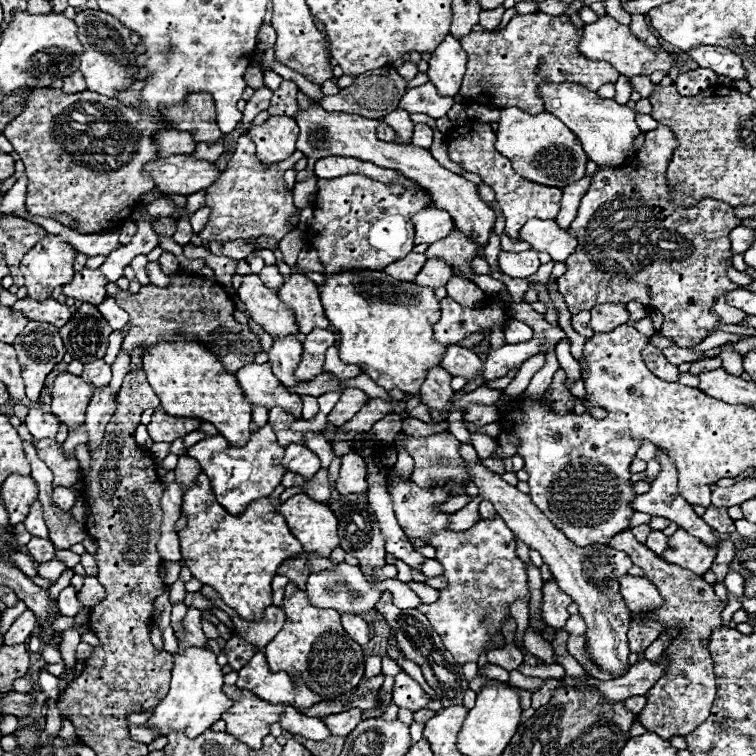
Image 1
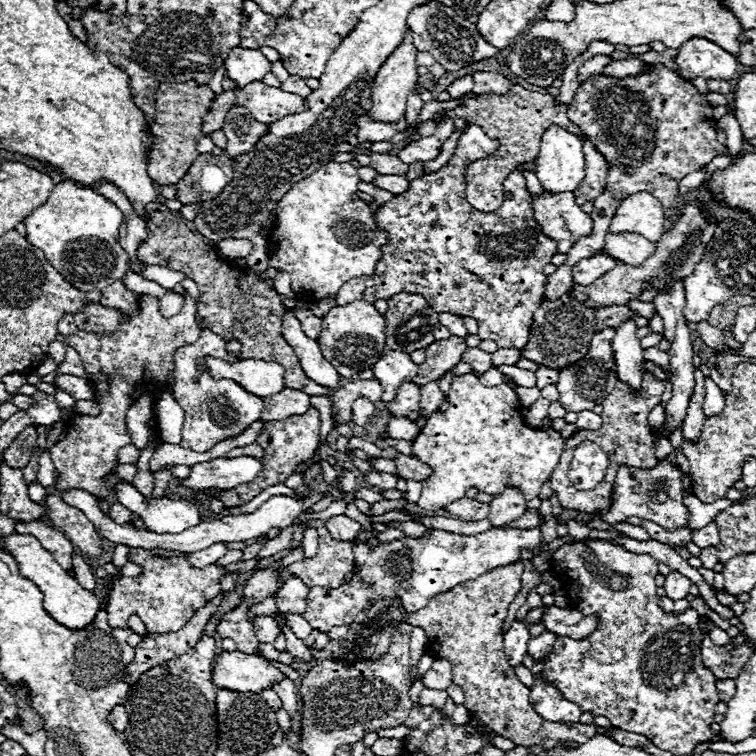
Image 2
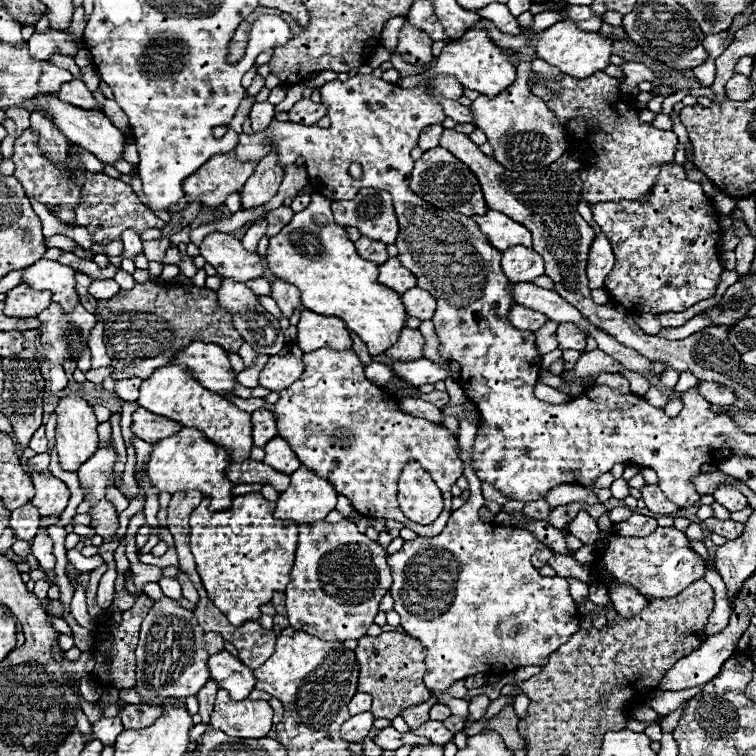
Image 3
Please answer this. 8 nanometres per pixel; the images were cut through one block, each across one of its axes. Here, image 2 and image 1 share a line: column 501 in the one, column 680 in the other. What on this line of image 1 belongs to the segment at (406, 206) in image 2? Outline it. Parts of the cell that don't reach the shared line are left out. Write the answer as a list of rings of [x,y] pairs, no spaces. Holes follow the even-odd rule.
[[[658,124],[658,128],[646,132],[646,142],[634,162],[638,164],[636,168],[596,172],[594,182],[584,194],[578,214],[568,228],[568,232],[576,236],[578,248],[564,262],[568,270],[556,282],[570,314],[590,310],[592,306],[606,302],[628,304],[632,300],[638,300],[640,304],[662,312],[662,336],[672,338],[680,348],[692,348],[708,336],[706,330],[718,324],[738,324],[746,318],[746,312],[740,312],[738,308],[726,304],[726,294],[736,290],[736,284],[726,276],[726,260],[732,256],[728,236],[740,224],[740,220],[734,216],[732,206],[712,198],[706,198],[692,208],[680,208],[672,204],[664,172],[676,148],[678,144],[672,136],[672,130],[664,124]]]

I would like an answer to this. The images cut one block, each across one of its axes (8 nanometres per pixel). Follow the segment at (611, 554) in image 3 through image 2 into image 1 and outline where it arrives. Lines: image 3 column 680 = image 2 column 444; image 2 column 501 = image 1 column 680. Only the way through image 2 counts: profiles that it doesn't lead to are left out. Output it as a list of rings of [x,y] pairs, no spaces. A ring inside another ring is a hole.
[[[680,528],[670,536],[668,548],[664,554],[660,554],[660,558],[668,564],[682,566],[694,574],[704,574],[710,570],[716,552],[708,548],[704,542],[696,540],[694,536],[688,536],[688,532]]]

